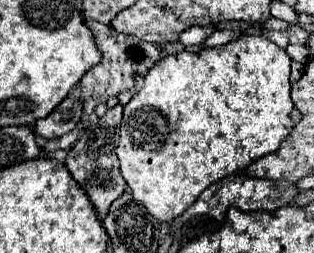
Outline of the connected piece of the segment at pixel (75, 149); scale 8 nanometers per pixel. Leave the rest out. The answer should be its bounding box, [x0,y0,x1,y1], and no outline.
[66,104,126,220]

